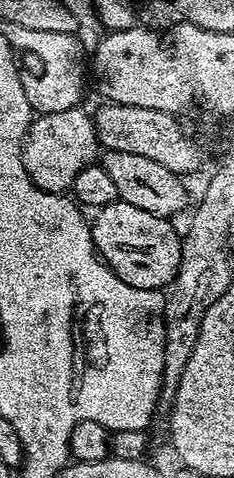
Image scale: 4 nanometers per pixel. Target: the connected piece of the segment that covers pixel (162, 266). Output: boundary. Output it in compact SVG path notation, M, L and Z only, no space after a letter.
M120 201L100 208L92 216L93 243L102 261L127 285L161 291L173 282L181 260L181 235L169 219Z

